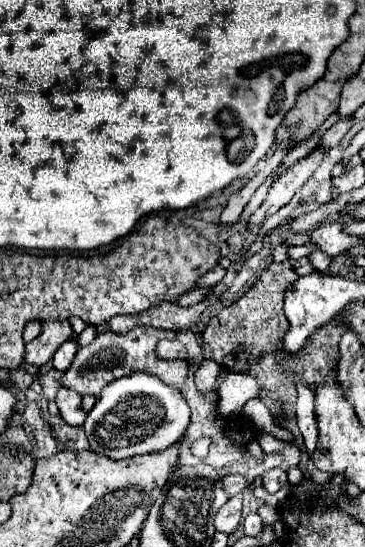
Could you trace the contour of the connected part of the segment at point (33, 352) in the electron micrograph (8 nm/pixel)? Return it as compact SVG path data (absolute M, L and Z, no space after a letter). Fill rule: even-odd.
M68 320L43 321L41 323L42 332L38 339L26 343L26 351L24 351L24 363L32 365L32 367L42 367L46 365L54 351L70 339L70 323Z

